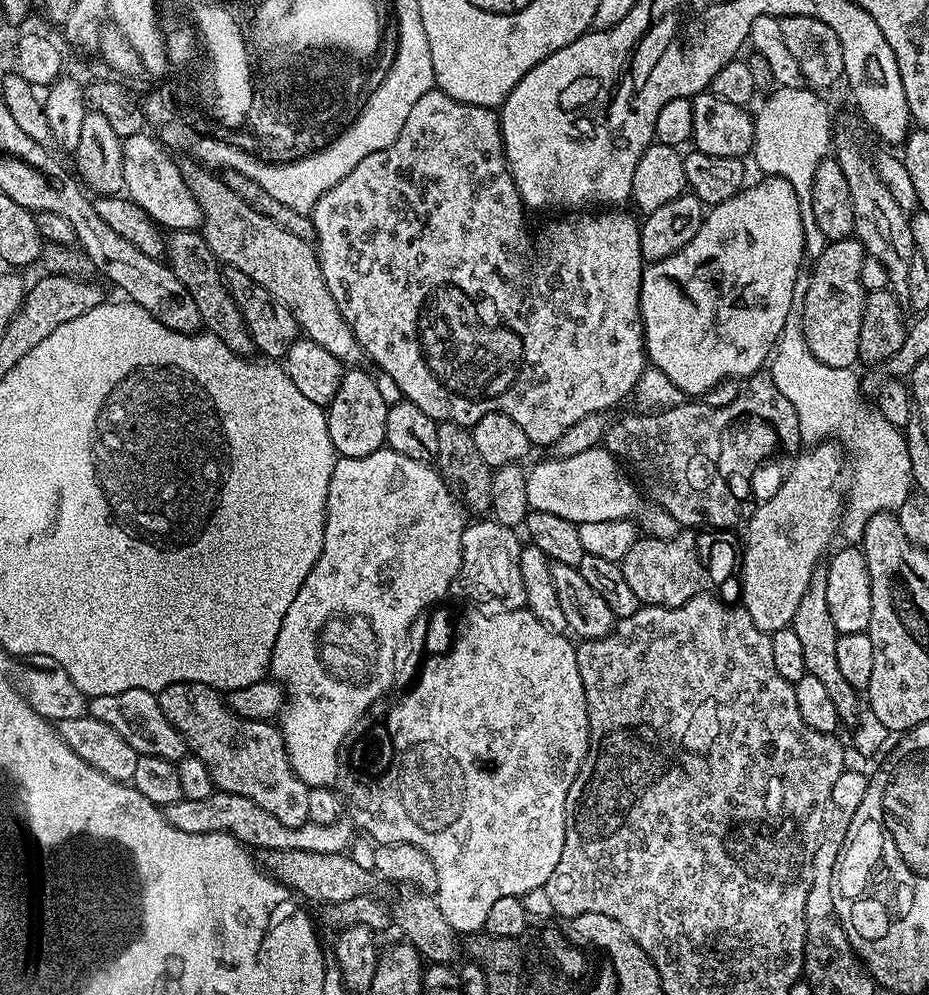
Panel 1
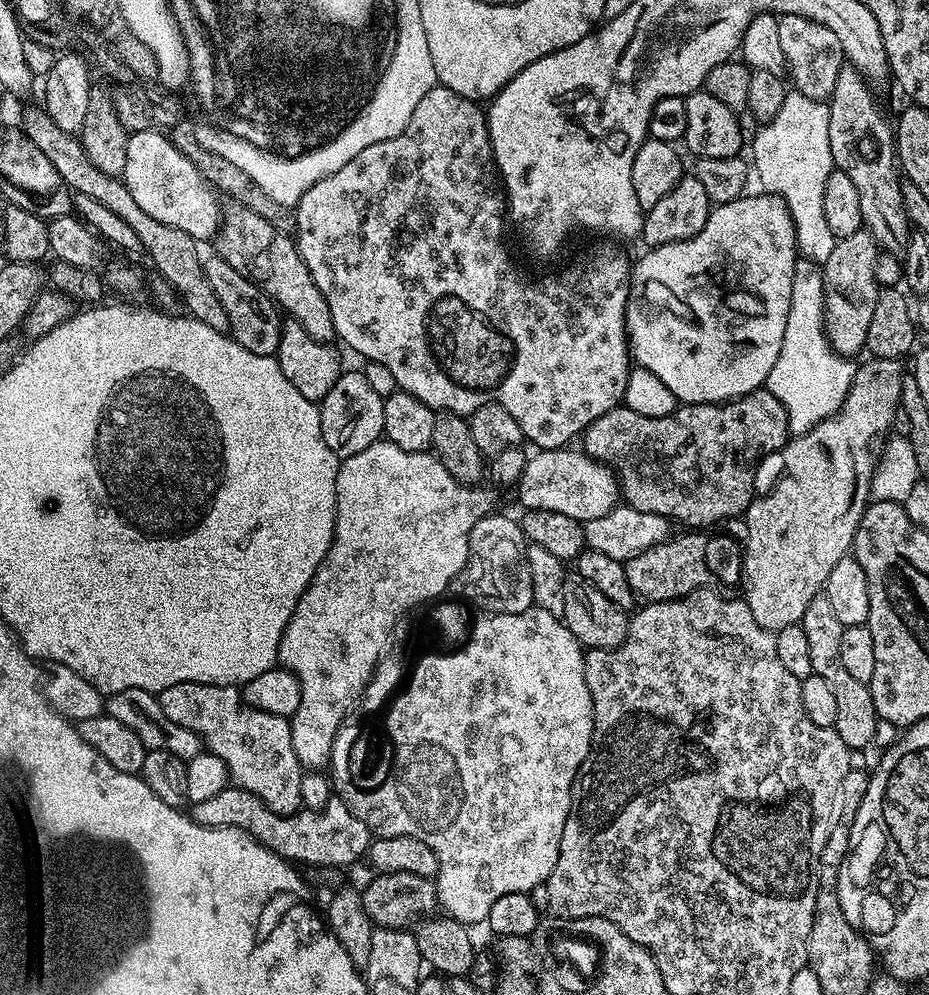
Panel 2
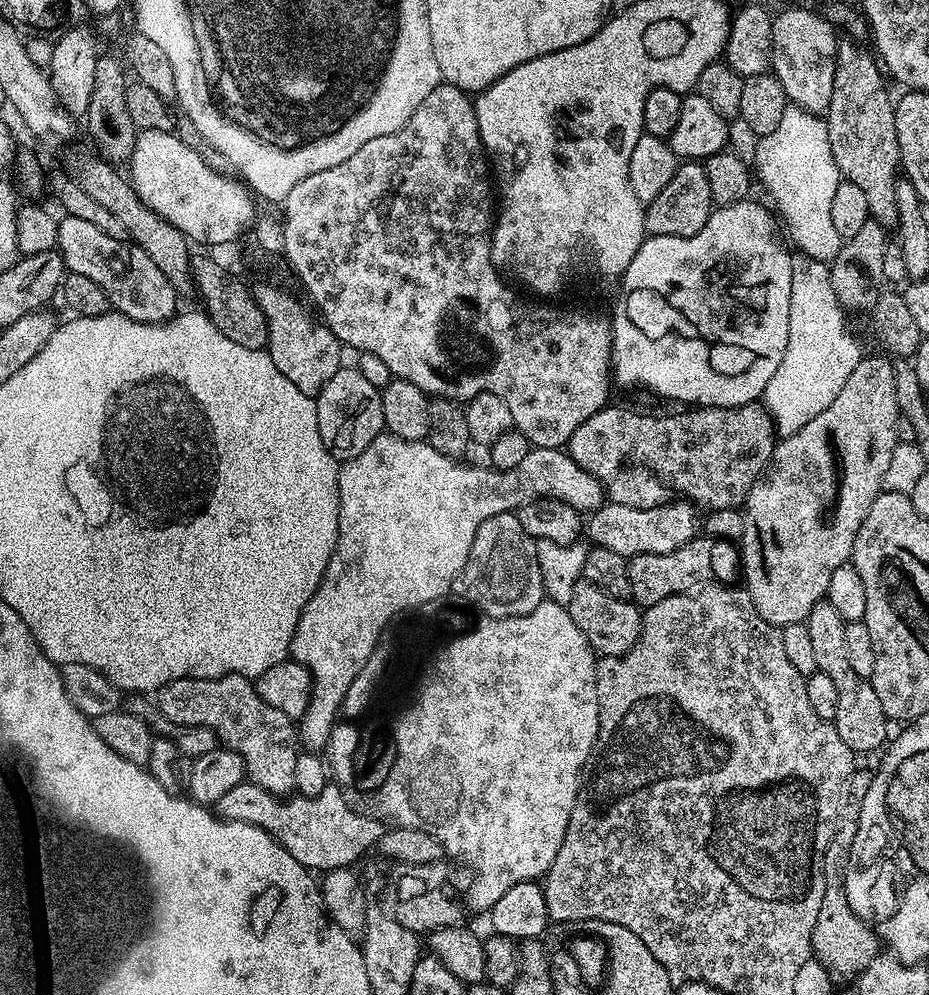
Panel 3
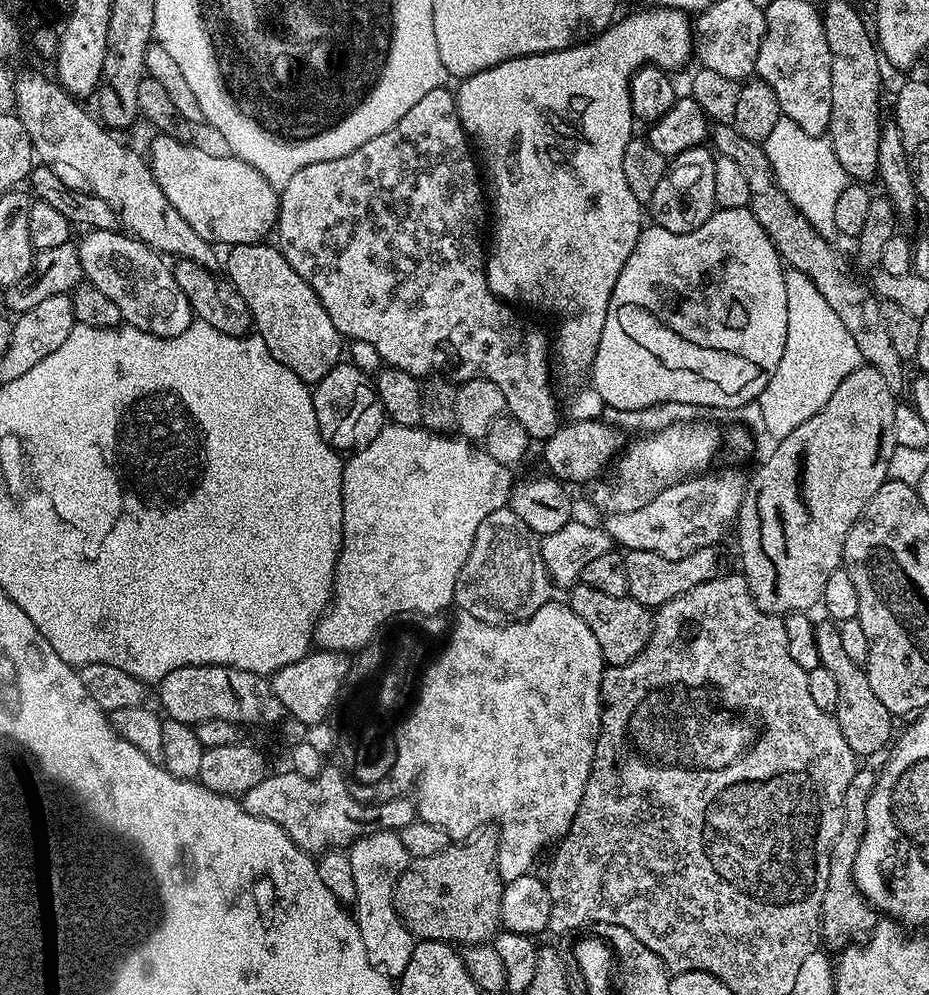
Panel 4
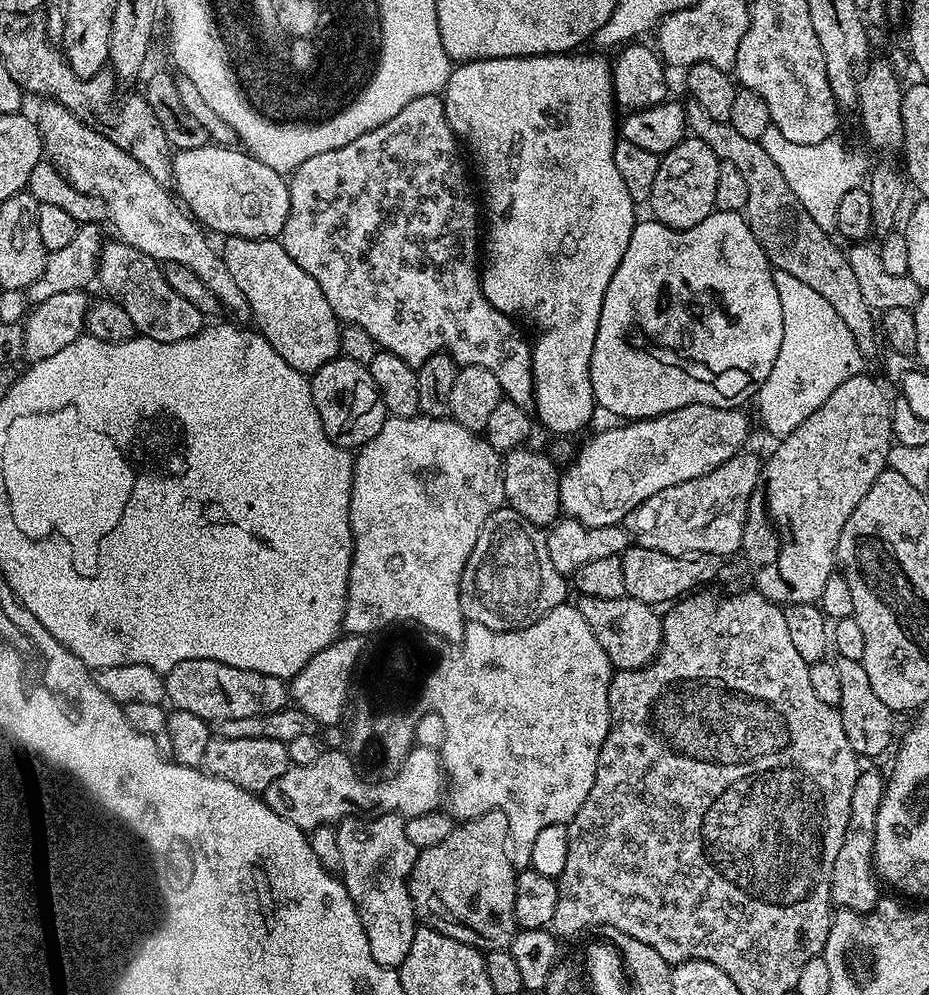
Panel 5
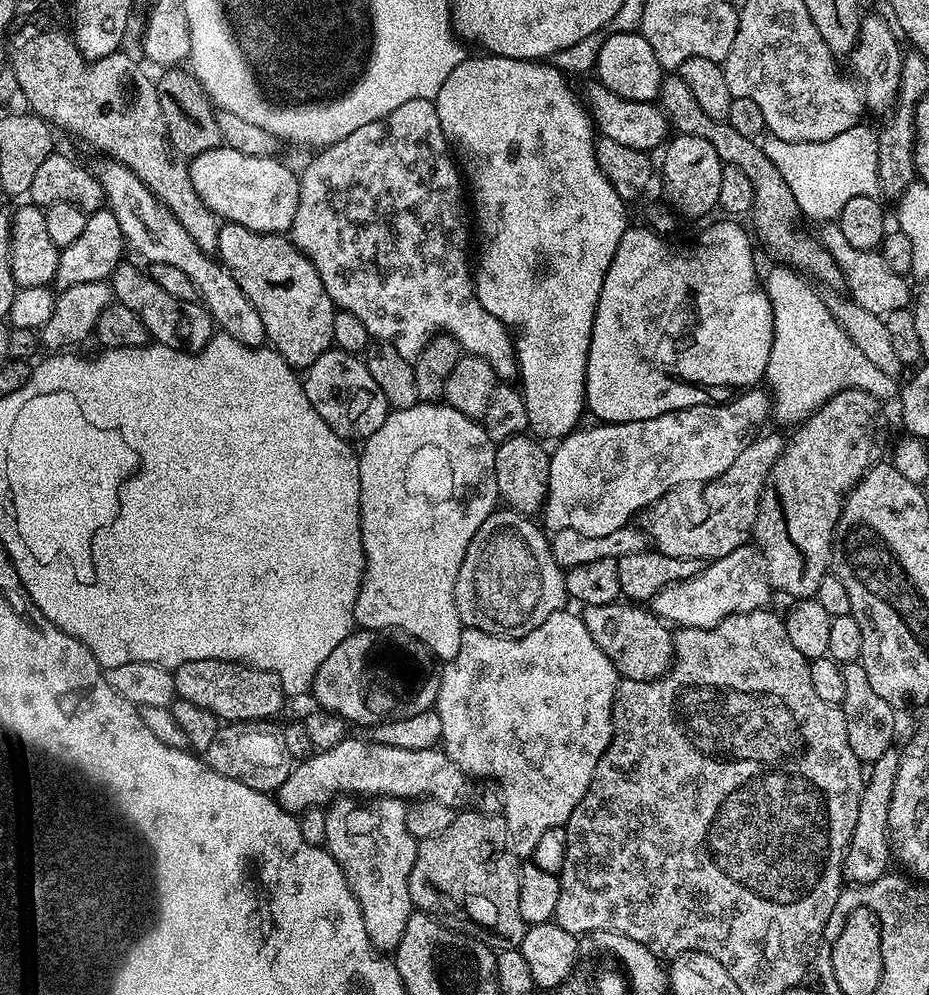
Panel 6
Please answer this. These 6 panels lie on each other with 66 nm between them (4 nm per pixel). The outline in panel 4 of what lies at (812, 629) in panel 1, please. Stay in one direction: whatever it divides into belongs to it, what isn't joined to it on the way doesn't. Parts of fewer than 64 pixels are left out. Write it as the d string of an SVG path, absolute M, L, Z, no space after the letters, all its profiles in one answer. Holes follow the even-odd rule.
M817 623L816 645L818 646L820 667L830 670L830 674L838 686L838 706L834 715L842 730L842 738L846 738L846 746L850 746L850 750L855 752L857 757L872 756L875 752L880 751L883 753L889 747L888 739L892 740L894 736L892 733L894 717L874 695L867 671L846 655L844 647L842 647L839 627L835 623L827 623Z

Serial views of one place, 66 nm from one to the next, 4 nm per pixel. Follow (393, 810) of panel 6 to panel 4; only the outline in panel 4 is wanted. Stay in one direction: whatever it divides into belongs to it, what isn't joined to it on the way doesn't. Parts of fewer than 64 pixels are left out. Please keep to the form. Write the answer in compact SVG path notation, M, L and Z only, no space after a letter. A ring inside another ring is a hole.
M374 832L359 836L347 849L354 873L354 919L366 946L366 958L384 976L398 978L410 962L414 937L396 909L396 879L408 869L410 857L396 832Z

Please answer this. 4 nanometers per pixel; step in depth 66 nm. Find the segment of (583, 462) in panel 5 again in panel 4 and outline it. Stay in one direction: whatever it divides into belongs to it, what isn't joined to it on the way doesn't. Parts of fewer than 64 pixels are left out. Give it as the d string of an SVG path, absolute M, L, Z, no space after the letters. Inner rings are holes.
M684 420L681 424L668 424L653 436L644 436L631 444L632 441L615 457L607 473L608 480L601 479L591 485L592 504L604 514L638 510L668 485L703 473L716 451L721 451L722 432L704 420Z

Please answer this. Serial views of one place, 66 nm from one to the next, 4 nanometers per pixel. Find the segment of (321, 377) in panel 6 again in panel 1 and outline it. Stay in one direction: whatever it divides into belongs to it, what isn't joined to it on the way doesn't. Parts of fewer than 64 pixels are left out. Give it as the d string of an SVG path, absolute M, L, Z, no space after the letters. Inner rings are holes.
M352 366L345 371L338 386L338 394L326 406L330 442L334 442L340 456L362 458L385 447L386 414L388 405L382 400L373 373L363 372L360 366Z

